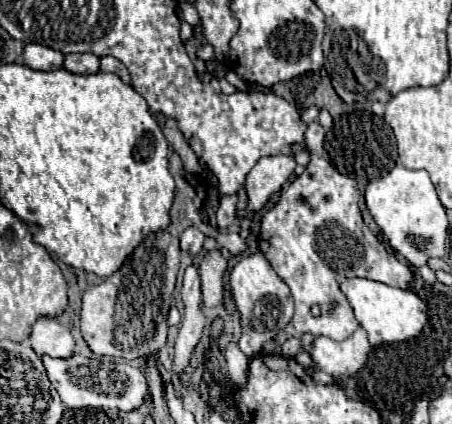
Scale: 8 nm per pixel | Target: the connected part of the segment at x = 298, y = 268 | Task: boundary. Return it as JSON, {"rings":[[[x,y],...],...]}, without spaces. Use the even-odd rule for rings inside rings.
{"rings":[[[318,121],[310,123],[306,141],[310,147],[310,163],[306,171],[284,189],[276,207],[262,217],[260,251],[294,295],[296,313],[292,323],[296,331],[344,341],[358,329],[358,321],[340,291],[340,281],[344,277],[364,277],[388,283],[390,287],[408,289],[414,281],[414,273],[388,253],[364,223],[358,209],[358,185],[328,163],[324,155],[324,129]],[[312,305],[320,307],[322,313],[318,317],[310,313]]]}

